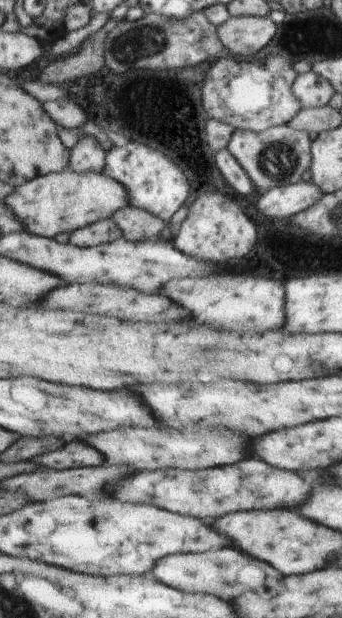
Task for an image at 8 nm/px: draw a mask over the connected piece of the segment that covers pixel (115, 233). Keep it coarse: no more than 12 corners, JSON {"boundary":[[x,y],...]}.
{"boundary":[[112,217],[72,232],[69,243],[87,248],[124,237]]}

